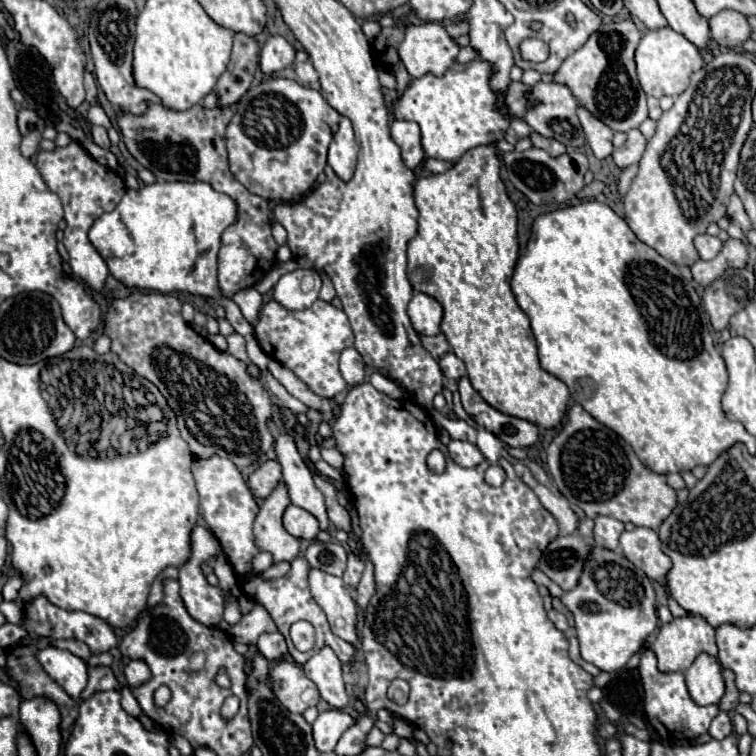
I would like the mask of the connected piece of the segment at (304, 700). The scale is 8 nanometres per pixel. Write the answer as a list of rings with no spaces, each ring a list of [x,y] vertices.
[[[277,661],[271,669],[271,681],[277,699],[291,713],[303,713],[307,707],[317,705],[317,701],[321,699],[317,685],[293,661]]]

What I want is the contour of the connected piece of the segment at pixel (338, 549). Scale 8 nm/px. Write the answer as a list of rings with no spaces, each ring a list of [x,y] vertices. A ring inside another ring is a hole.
[[[313,541],[305,553],[305,559],[313,569],[341,577],[347,567],[347,549],[341,543],[317,543]]]

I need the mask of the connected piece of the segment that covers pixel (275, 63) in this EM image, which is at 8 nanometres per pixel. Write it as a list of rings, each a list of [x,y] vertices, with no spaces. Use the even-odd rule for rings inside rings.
[[[273,35],[261,49],[259,69],[263,71],[263,77],[269,79],[275,71],[283,71],[285,67],[289,67],[293,59],[295,59],[295,49],[281,35]]]

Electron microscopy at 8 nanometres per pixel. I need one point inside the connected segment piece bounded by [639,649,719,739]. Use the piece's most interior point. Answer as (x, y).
(668, 706)

